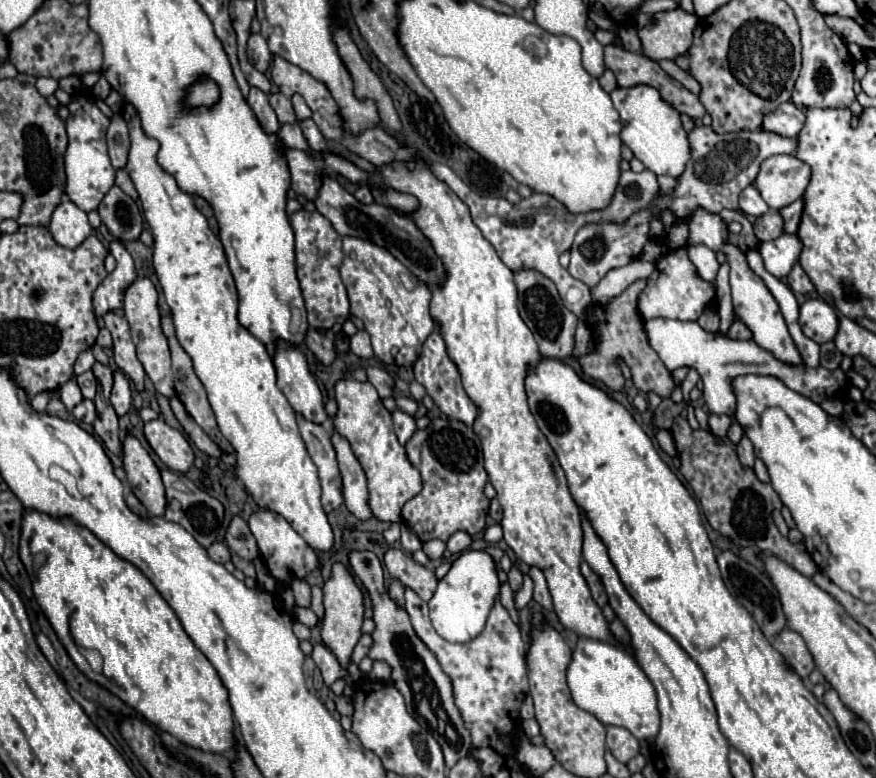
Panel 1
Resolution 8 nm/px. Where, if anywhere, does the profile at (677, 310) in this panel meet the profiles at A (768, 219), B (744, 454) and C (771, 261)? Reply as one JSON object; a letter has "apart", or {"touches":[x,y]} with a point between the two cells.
{"A":"apart","B":"apart","C":"apart"}

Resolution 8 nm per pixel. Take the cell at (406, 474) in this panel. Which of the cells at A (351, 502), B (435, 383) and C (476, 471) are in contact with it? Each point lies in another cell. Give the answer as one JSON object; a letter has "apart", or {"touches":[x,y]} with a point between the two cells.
{"A":{"touches":[361,467]},"B":"apart","C":{"touches":[421,482]}}

